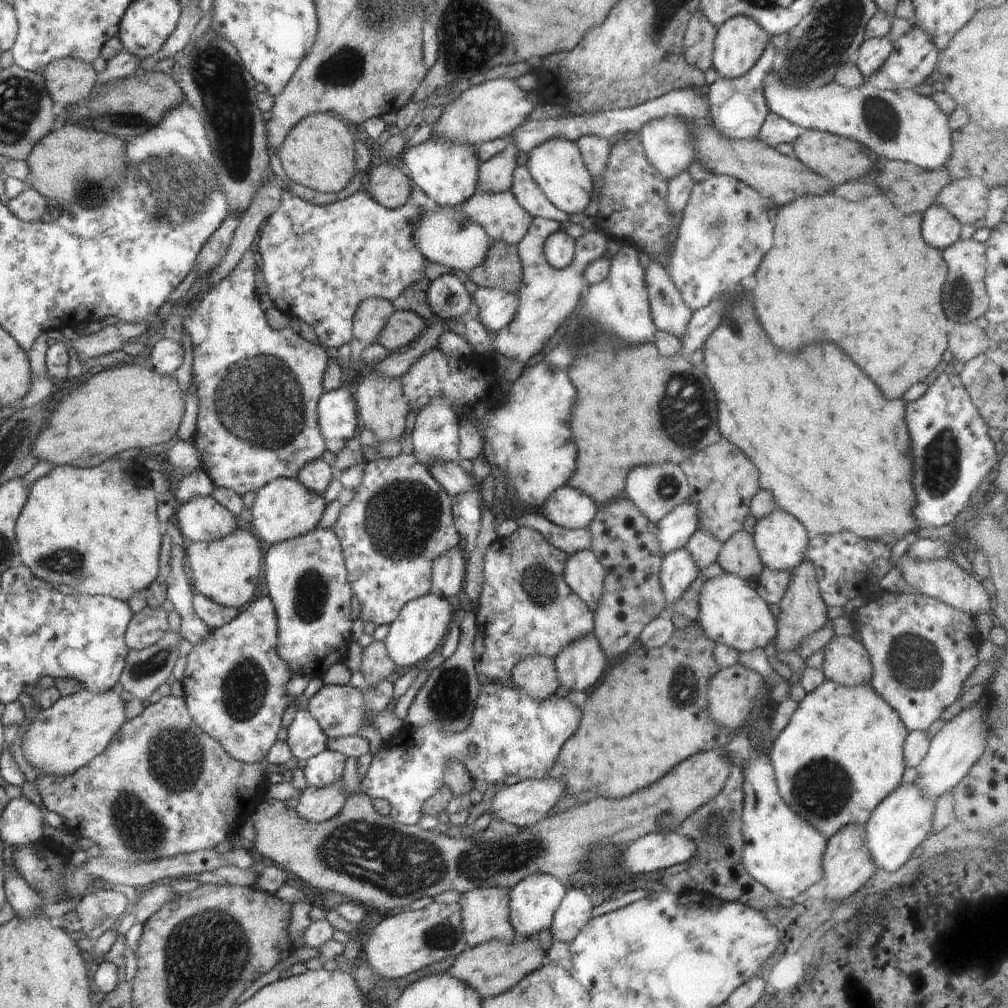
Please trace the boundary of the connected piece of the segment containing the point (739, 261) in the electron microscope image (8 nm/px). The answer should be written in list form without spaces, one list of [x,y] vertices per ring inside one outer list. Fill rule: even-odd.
[[[710,175],[710,178],[704,181],[700,181],[693,186],[692,192],[690,193],[690,198],[686,203],[685,209],[683,210],[683,216],[679,222],[678,236],[675,240],[675,245],[673,246],[673,253],[671,254],[671,263],[669,264],[667,270],[669,275],[672,277],[672,282],[675,282],[676,288],[680,291],[682,300],[684,304],[693,312],[704,308],[706,305],[710,305],[714,298],[726,293],[727,291],[732,291],[738,286],[742,278],[748,278],[752,276],[757,271],[761,260],[764,255],[771,250],[774,239],[773,230],[776,226],[776,215],[780,210],[781,206],[777,205],[771,198],[762,196],[755,188],[744,184],[744,182],[736,180],[728,175]]]

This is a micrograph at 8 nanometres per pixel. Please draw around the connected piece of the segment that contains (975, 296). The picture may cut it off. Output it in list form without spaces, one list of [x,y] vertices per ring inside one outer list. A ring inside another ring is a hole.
[[[959,239],[941,253],[947,264],[947,279],[942,290],[942,308],[948,320],[960,325],[975,322],[984,316],[989,305],[989,296],[985,285],[987,256],[985,244],[974,239]]]

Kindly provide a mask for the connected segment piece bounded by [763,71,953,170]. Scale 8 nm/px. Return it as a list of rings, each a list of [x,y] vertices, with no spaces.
[[[776,73],[767,74],[763,90],[768,108],[772,113],[781,116],[799,127],[817,131],[826,131],[841,137],[855,140],[869,148],[876,159],[884,156],[887,159],[904,161],[917,167],[932,170],[947,164],[953,144],[948,117],[932,97],[922,95],[915,87],[893,91],[882,90],[868,84],[865,80],[859,87],[848,88],[832,80],[821,87],[799,87],[785,83]]]

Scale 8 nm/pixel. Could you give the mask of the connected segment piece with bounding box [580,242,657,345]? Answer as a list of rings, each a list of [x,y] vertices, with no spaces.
[[[624,242],[611,257],[608,276],[599,283],[589,284],[580,302],[580,314],[592,318],[597,329],[604,329],[620,337],[628,345],[654,342],[657,328],[651,317],[651,308],[645,285],[645,270],[639,261],[638,248]]]

